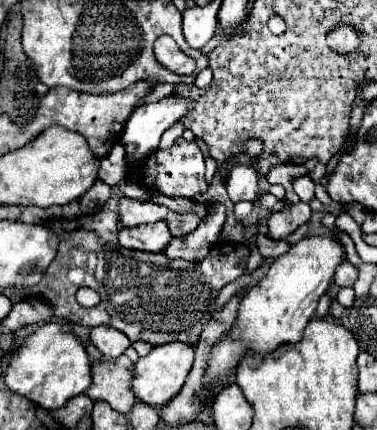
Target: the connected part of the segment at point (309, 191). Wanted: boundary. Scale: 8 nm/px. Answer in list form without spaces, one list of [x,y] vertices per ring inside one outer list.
[[[300,176],[294,180],[294,192],[300,196],[300,200],[310,202],[314,198],[314,182],[310,180],[310,176]]]

